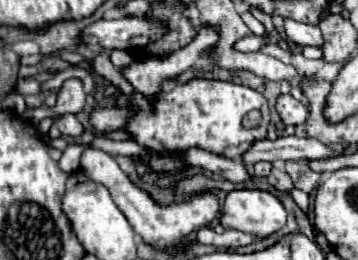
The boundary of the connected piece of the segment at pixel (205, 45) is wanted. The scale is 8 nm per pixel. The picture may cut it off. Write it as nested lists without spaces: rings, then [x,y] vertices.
[[[202,26],[198,36],[186,48],[180,48],[164,58],[148,56],[144,60],[132,62],[130,66],[124,68],[122,74],[130,80],[130,84],[142,96],[146,96],[146,100],[156,102],[156,96],[162,92],[164,82],[178,76],[180,72],[192,68],[194,60],[200,58],[204,50],[216,46],[216,42],[218,42],[216,30],[210,26]]]

